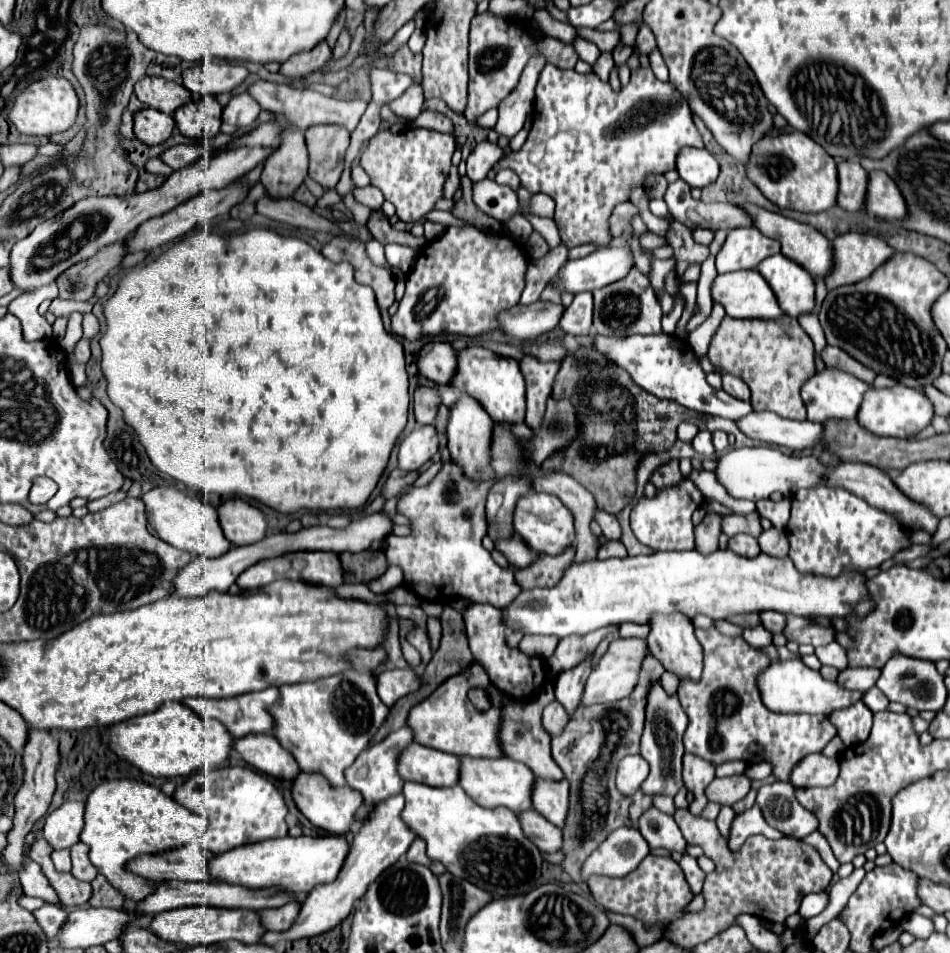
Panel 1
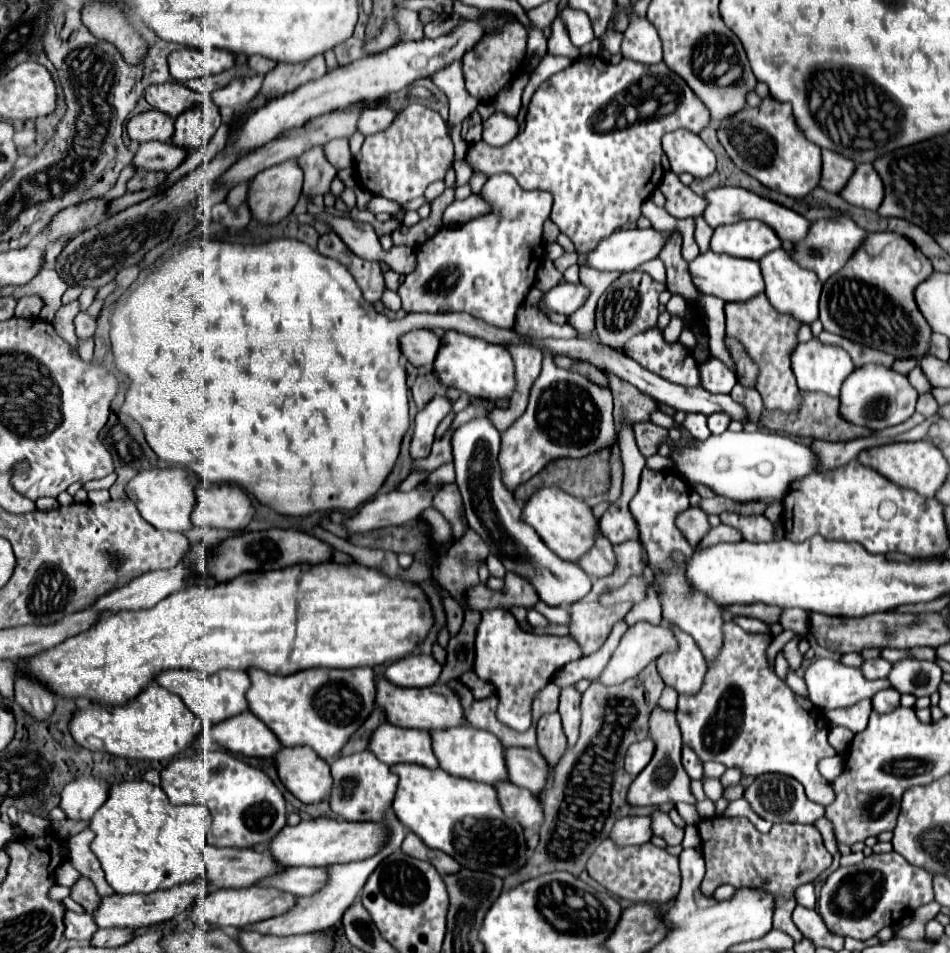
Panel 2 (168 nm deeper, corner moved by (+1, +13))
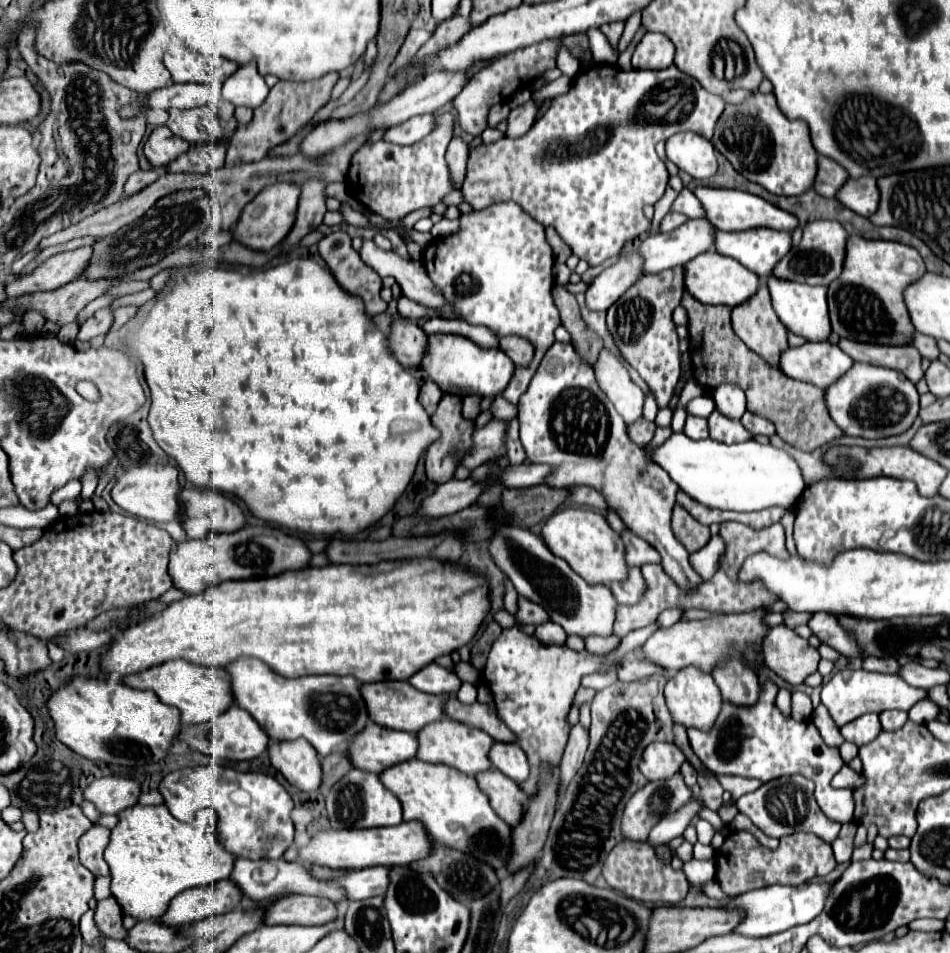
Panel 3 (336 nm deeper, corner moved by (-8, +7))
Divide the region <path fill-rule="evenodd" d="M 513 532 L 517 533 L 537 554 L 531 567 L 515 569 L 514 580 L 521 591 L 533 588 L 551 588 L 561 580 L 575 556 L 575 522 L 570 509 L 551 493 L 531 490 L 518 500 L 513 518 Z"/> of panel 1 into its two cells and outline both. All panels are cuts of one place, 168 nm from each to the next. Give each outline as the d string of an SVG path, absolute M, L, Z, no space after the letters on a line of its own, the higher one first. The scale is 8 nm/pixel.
M531 490L518 500L513 518L513 532L532 548L537 555L561 555L575 546L575 522L570 509L551 493Z
M575 546L567 549L561 555L537 555L531 567L515 569L514 580L521 591L533 588L551 588L561 580L570 564L573 564Z

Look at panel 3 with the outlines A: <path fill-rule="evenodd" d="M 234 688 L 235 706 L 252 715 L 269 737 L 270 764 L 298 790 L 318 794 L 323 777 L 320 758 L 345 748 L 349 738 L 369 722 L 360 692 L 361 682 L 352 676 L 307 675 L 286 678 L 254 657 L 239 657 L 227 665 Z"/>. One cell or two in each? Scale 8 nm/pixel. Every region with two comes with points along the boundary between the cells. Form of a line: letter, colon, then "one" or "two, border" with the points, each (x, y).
A: two, border (269, 741), (304, 738), (320, 757)

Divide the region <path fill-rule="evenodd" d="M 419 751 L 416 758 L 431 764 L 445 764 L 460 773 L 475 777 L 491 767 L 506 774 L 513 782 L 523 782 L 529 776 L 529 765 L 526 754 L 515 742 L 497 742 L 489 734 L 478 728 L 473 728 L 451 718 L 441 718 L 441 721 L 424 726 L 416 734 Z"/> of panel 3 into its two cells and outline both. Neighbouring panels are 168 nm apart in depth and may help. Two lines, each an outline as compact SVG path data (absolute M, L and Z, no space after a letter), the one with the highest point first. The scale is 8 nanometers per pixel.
M441 718L441 721L424 726L416 734L419 742L419 751L416 758L431 764L445 764L453 769L460 770L460 773L469 774L475 777L483 771L491 769L491 759L488 759L488 752L491 750L494 739L486 732L473 728L462 722L456 722L451 718Z
M493 742L488 752L492 767L506 774L513 782L523 782L529 776L526 754L515 742Z

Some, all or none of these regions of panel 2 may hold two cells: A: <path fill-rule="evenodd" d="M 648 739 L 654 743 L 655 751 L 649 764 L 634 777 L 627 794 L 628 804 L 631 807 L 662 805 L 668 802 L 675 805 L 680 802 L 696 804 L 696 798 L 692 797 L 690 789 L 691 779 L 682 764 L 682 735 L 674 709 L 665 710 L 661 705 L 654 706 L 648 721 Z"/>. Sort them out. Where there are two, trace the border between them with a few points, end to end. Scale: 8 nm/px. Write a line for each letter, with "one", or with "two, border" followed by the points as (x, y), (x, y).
A: one

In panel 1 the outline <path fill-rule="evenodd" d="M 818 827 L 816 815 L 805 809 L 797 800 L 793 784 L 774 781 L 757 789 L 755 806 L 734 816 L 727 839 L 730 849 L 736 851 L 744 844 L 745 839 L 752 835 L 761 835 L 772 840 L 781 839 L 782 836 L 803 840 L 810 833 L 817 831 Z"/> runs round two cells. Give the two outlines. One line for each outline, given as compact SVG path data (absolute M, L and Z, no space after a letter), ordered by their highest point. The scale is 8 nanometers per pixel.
M774 781L762 785L757 789L755 806L762 812L766 823L783 836L803 840L818 830L818 818L797 800L791 783Z
M757 806L734 816L730 826L730 834L727 837L730 849L732 851L740 849L745 839L752 835L761 835L772 840L781 839L783 836L780 831L773 829L771 825L766 823Z

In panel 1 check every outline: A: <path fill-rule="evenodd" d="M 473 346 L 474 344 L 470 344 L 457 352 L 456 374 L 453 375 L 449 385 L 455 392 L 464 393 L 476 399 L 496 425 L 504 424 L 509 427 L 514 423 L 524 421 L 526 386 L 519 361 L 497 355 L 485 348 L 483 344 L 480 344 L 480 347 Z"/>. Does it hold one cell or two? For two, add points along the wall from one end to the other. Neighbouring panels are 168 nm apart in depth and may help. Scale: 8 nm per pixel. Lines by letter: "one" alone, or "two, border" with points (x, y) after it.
A: one

